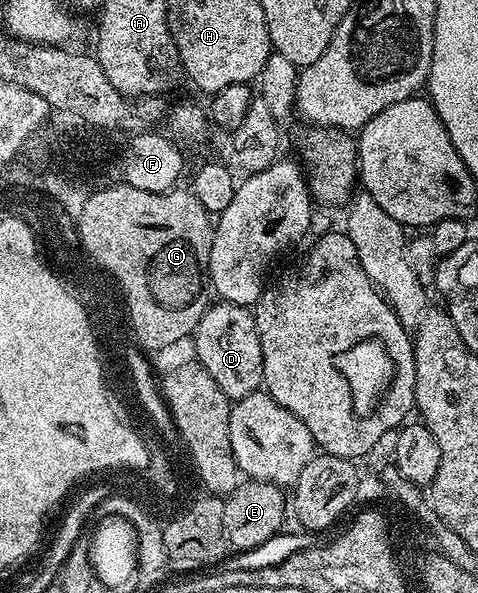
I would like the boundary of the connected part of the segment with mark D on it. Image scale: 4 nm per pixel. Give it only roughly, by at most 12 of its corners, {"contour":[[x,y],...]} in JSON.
{"contour":[[215,301],[194,358],[232,401],[263,387],[250,306]]}

